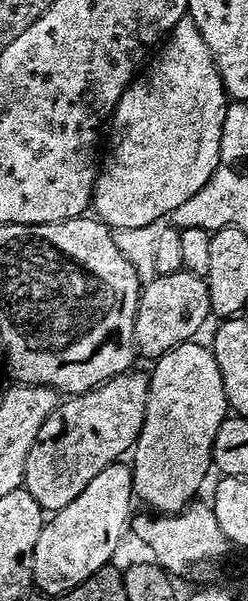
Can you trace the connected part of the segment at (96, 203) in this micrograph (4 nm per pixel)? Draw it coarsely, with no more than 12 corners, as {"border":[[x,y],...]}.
{"border":[[180,19],[110,120],[90,207],[159,224],[210,181],[230,100]]}

